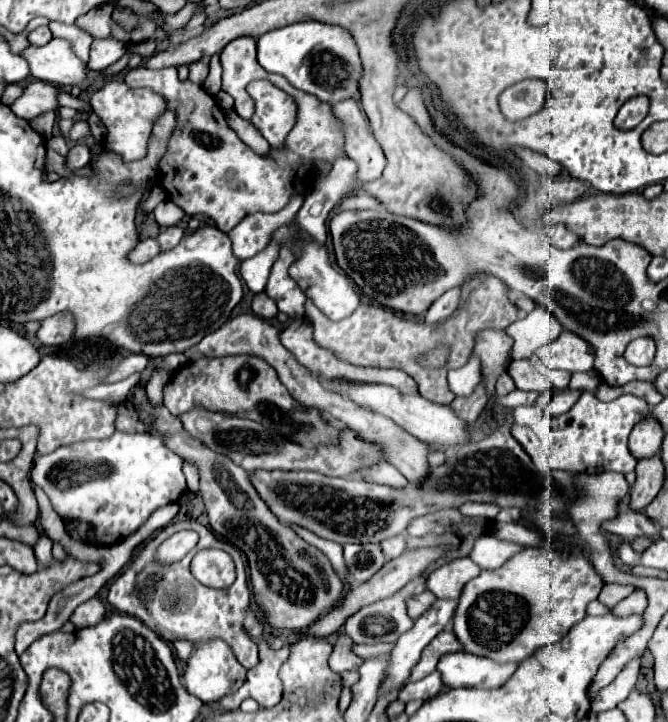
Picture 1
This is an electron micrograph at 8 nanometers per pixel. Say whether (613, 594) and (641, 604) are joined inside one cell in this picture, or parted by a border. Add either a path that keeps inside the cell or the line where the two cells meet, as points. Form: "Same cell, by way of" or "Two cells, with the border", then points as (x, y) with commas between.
Two cells, with the border (610, 609), (613, 609), (613, 607), (617, 605), (617, 603), (620, 603), (623, 599), (626, 599), (632, 592), (635, 592), (639, 587)

